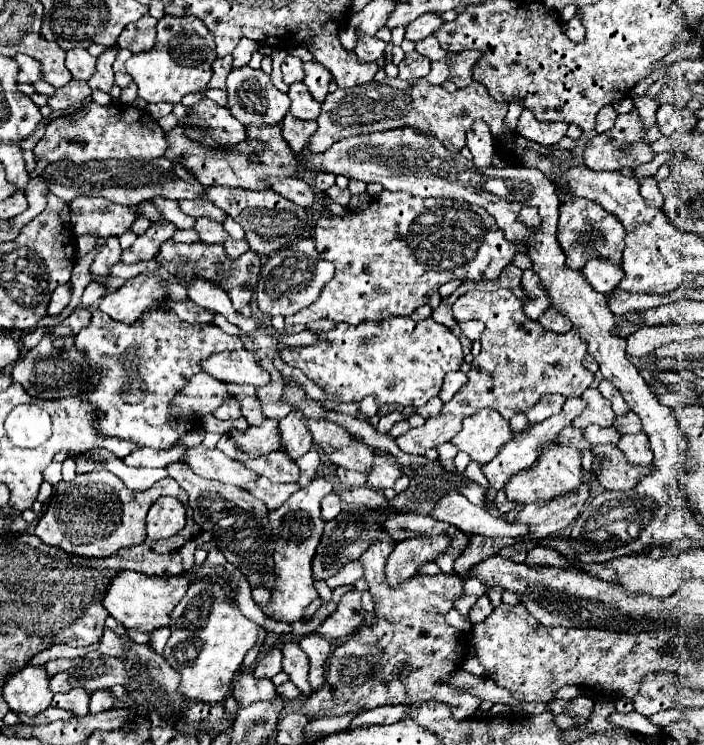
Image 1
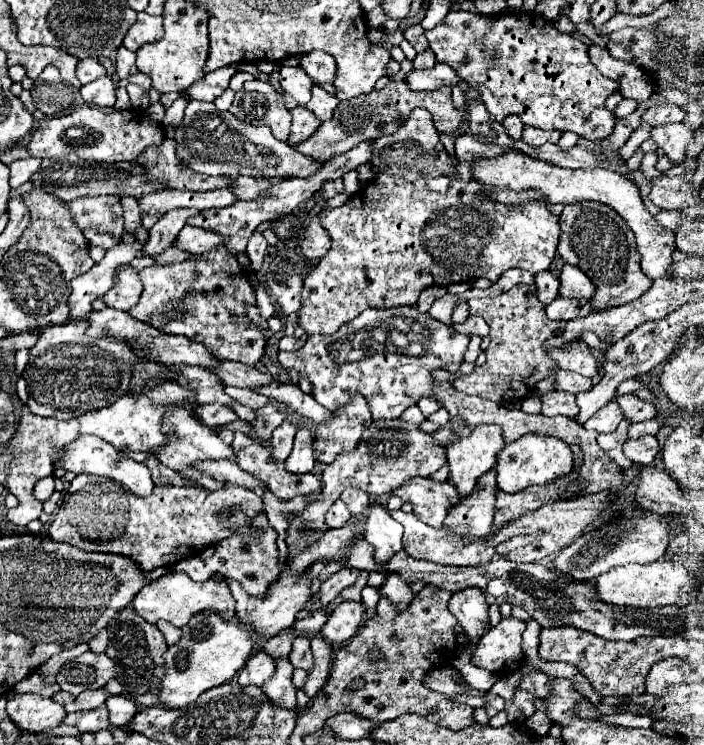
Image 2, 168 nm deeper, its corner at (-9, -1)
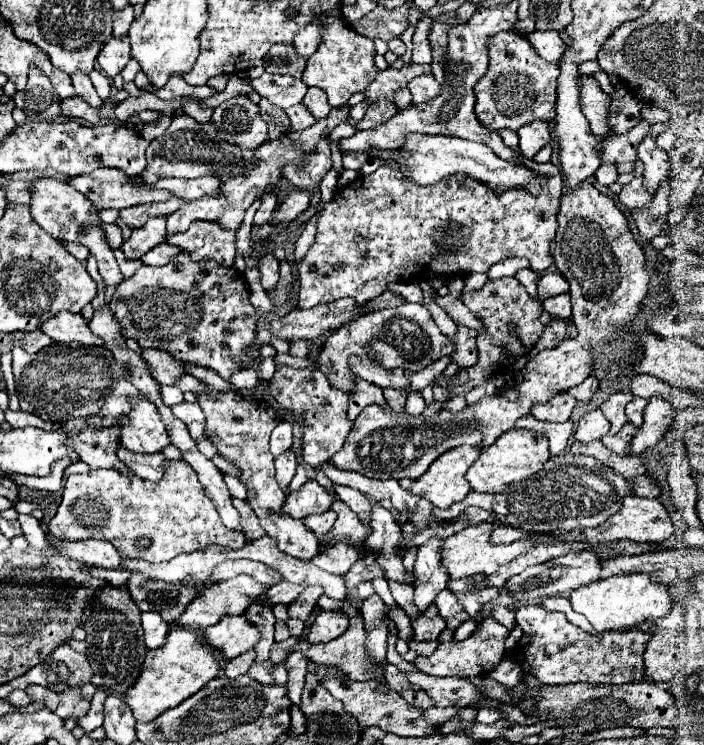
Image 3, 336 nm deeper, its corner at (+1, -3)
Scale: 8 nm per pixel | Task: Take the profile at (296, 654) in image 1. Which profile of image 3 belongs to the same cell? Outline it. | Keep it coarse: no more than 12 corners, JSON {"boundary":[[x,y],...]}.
{"boundary":[[288,638],[284,642],[274,642],[270,660],[272,664],[282,664],[290,648],[298,638]]}

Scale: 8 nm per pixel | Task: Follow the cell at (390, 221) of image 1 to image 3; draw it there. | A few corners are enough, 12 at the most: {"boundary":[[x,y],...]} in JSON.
{"boundary":[[386,164],[338,188],[300,262],[298,308],[390,282],[538,274],[564,180],[498,194]]}

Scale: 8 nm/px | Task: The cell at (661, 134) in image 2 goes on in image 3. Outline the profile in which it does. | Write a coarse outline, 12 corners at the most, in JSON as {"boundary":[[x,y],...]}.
{"boundary":[[654,138],[636,150],[644,162],[644,190],[656,194],[668,178],[668,154]]}

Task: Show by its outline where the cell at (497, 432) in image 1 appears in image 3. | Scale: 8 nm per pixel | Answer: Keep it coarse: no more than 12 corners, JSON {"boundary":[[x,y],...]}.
{"boundary":[[452,448],[410,492],[448,508],[470,492],[464,472],[480,448]]}

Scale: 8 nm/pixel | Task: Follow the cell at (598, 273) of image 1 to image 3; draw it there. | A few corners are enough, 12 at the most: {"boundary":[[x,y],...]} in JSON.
{"boundary":[[558,272],[540,274],[538,298],[546,300],[568,292]]}

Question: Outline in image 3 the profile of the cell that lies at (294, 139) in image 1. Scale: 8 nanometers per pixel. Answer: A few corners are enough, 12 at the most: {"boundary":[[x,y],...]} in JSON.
{"boundary":[[304,104],[288,110],[292,130],[306,130],[316,122]]}

